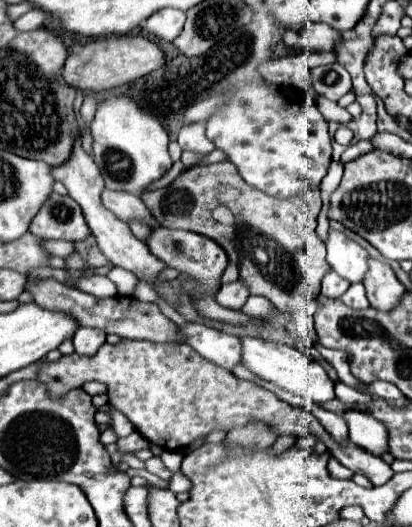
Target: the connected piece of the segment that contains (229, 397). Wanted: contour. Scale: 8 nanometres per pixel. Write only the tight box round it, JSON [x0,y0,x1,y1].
[39,340,393,486]

